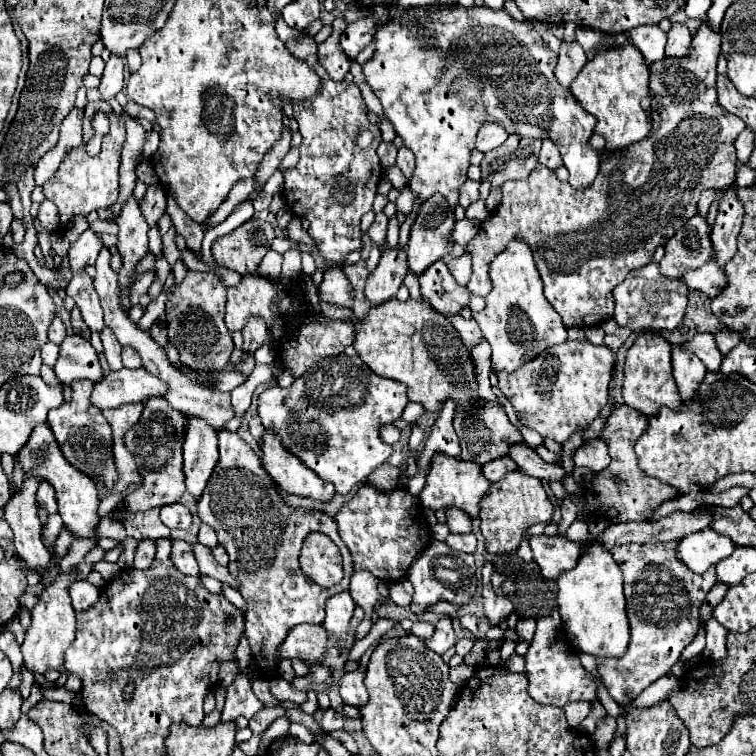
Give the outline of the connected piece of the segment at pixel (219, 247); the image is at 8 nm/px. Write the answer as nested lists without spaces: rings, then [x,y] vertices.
[[[250,219],[232,233],[218,237],[212,245],[212,257],[226,269],[240,275],[252,275],[270,249],[274,237],[274,229],[268,221]]]

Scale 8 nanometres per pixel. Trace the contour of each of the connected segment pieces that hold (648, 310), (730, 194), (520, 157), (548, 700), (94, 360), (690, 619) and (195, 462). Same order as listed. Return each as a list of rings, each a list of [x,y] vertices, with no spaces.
[[[648,263],[636,271],[626,275],[624,283],[614,289],[616,311],[614,321],[620,327],[630,327],[632,331],[646,331],[646,329],[674,329],[686,311],[688,305],[688,287],[682,281],[666,279],[660,275],[656,263]]]
[[[736,183],[726,187],[718,199],[716,225],[712,229],[712,245],[716,249],[716,261],[724,267],[736,253],[736,241],[744,219],[744,207],[736,193]]]
[[[510,135],[506,143],[484,155],[480,169],[482,179],[500,187],[510,179],[526,179],[538,165],[542,139]]]
[[[554,611],[548,617],[536,619],[538,627],[534,639],[524,655],[526,661],[526,677],[528,677],[528,695],[540,705],[554,705],[564,707],[572,701],[594,701],[596,699],[596,681],[594,677],[582,667],[578,651],[568,651],[566,631],[562,627],[560,615]]]
[[[72,335],[62,341],[54,373],[62,383],[68,385],[76,379],[90,379],[96,383],[104,377],[96,349],[80,335]]]
[[[678,541],[648,545],[628,543],[612,549],[612,557],[624,573],[624,595],[632,641],[622,659],[598,659],[598,671],[610,697],[618,705],[628,705],[648,685],[664,677],[698,633],[698,609],[716,583],[716,571],[714,567],[704,575],[688,571],[674,555],[676,545]]]
[[[186,415],[184,435],[184,475],[186,487],[194,497],[200,497],[212,469],[218,461],[218,433],[204,419]]]

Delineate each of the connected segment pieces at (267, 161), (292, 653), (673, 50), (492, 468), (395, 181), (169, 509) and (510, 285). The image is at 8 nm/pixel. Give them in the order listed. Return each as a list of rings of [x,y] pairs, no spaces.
[[[284,127],[282,129],[282,137],[278,139],[278,143],[274,143],[274,147],[264,155],[260,167],[258,167],[258,173],[256,173],[256,181],[258,181],[258,189],[250,195],[250,199],[256,199],[258,193],[262,191],[264,183],[270,179],[270,175],[278,169],[280,161],[284,159],[284,155],[290,151],[290,129]]]
[[[296,625],[278,647],[276,655],[280,659],[300,657],[304,661],[320,661],[326,649],[326,631],[322,625]]]
[[[674,23],[670,33],[668,33],[668,43],[666,43],[666,57],[682,57],[688,55],[692,35],[686,25]]]
[[[502,457],[502,459],[494,459],[494,463],[486,463],[482,471],[484,471],[484,477],[486,477],[486,479],[490,479],[492,483],[496,483],[496,481],[502,479],[506,473],[518,471],[518,465],[516,465],[514,459],[510,459],[510,457]]]
[[[394,165],[394,167],[388,167],[384,173],[386,173],[386,177],[390,179],[390,183],[392,183],[396,189],[402,189],[402,187],[408,183],[408,179],[404,177],[404,173],[402,173],[396,165]]]
[[[174,503],[174,505],[166,505],[160,509],[160,519],[166,527],[170,529],[188,529],[192,523],[192,515],[190,511],[182,505],[182,503]]]
[[[522,239],[510,241],[492,261],[490,279],[494,289],[486,297],[486,309],[472,313],[472,317],[480,325],[486,341],[492,345],[492,365],[496,369],[512,373],[542,351],[566,341],[566,327],[544,297],[542,279],[534,265],[532,251]]]

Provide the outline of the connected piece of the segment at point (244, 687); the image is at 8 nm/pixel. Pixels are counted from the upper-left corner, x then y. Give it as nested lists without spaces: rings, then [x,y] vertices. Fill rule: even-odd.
[[[238,673],[228,687],[226,703],[222,709],[222,721],[234,721],[238,717],[252,719],[264,705],[258,701],[258,697],[252,691],[252,685],[246,675]]]

